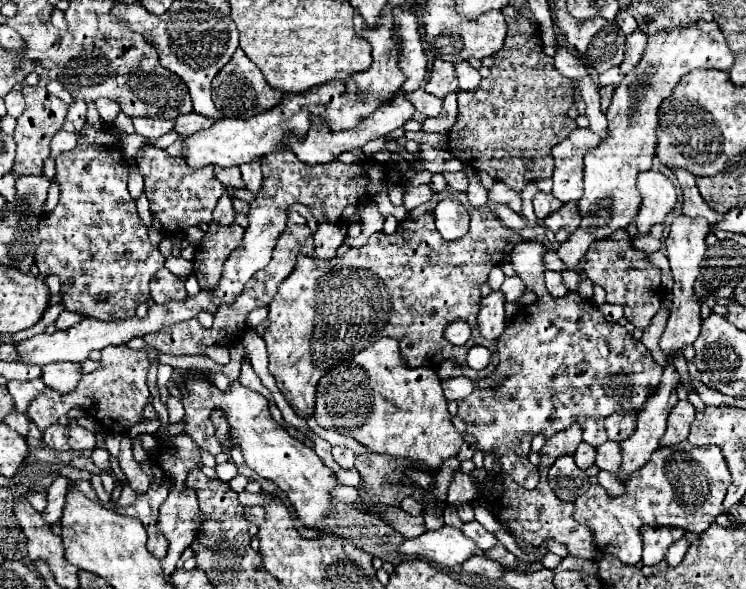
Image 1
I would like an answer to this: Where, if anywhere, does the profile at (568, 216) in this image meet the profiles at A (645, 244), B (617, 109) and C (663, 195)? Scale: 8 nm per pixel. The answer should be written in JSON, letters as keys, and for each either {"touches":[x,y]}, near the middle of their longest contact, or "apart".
{"A":"apart","B":{"touches":[579,213]},"C":"apart"}

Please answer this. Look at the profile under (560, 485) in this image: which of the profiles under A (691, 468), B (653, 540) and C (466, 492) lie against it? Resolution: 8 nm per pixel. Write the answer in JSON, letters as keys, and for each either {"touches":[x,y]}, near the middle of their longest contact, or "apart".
{"A":{"touches":[583,494]},"B":"apart","C":"apart"}

